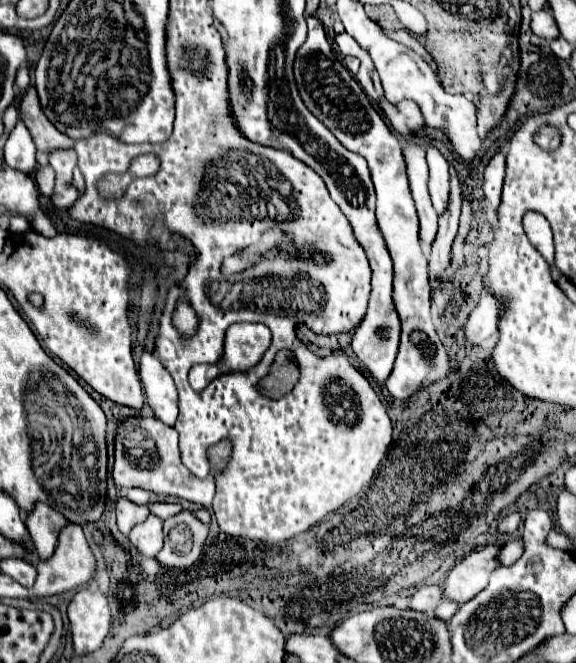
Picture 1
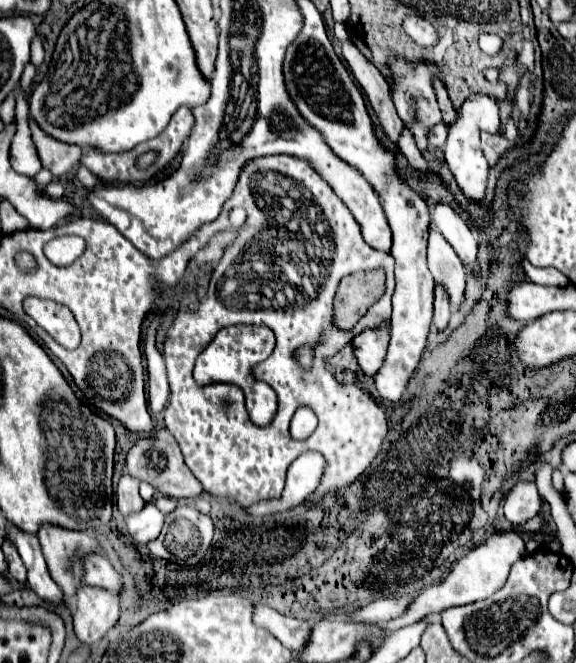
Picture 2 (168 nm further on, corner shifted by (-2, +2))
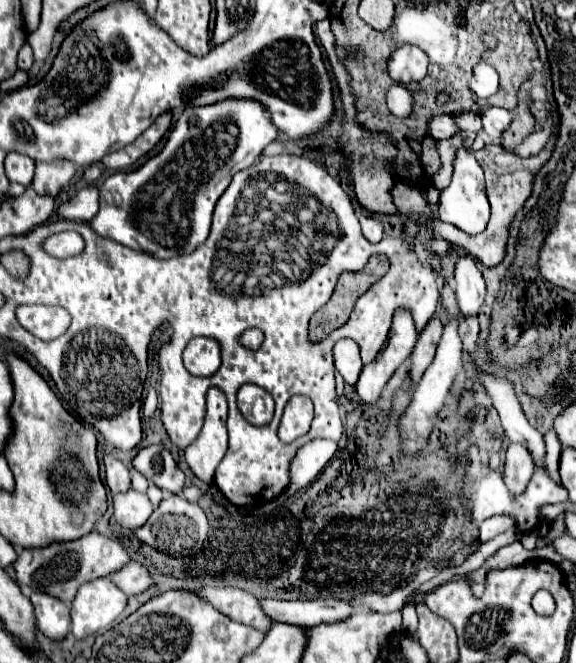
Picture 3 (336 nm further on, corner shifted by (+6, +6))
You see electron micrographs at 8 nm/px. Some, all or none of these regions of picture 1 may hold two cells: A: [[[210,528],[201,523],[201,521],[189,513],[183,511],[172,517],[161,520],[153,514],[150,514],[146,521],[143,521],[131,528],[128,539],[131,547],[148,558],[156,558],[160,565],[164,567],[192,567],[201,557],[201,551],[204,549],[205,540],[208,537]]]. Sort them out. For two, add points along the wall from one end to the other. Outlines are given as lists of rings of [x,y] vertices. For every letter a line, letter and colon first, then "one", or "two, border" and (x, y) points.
A: two, border (164, 520), (161, 530), (163, 543), (156, 553), (156, 557)

